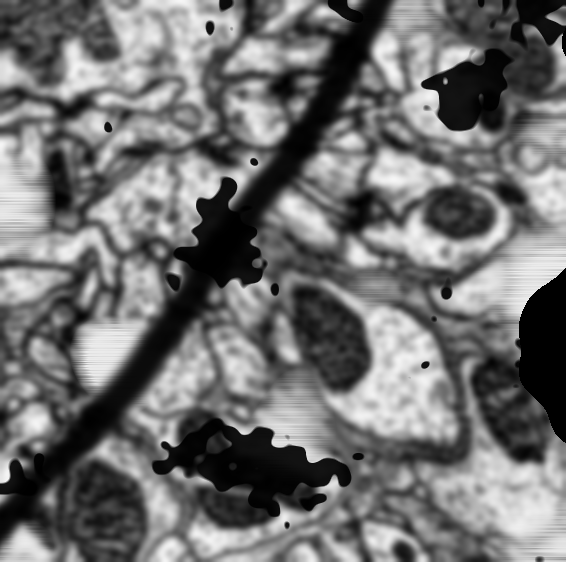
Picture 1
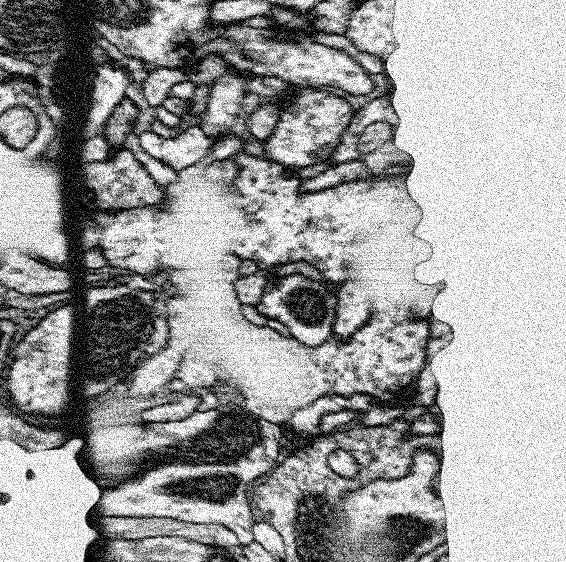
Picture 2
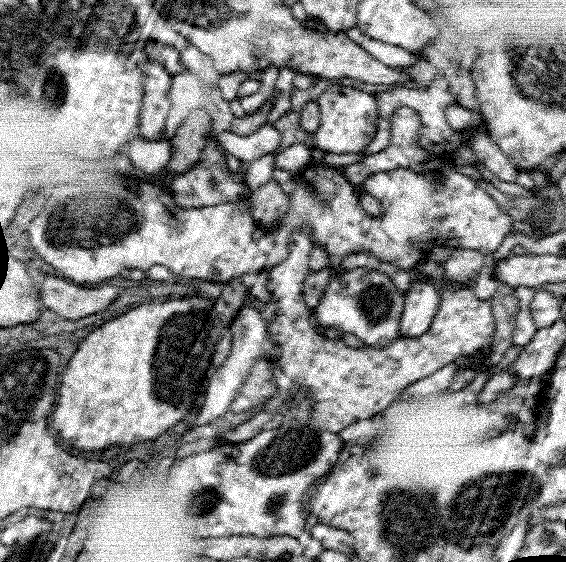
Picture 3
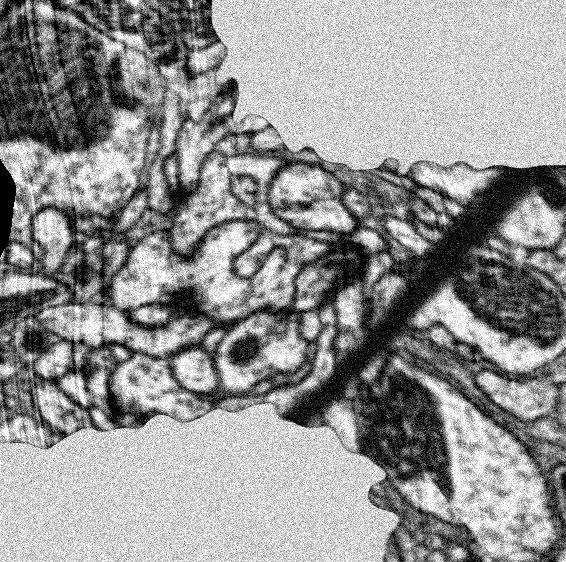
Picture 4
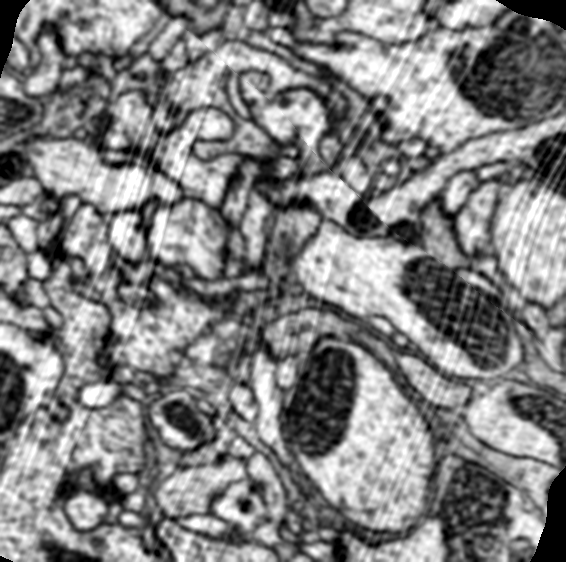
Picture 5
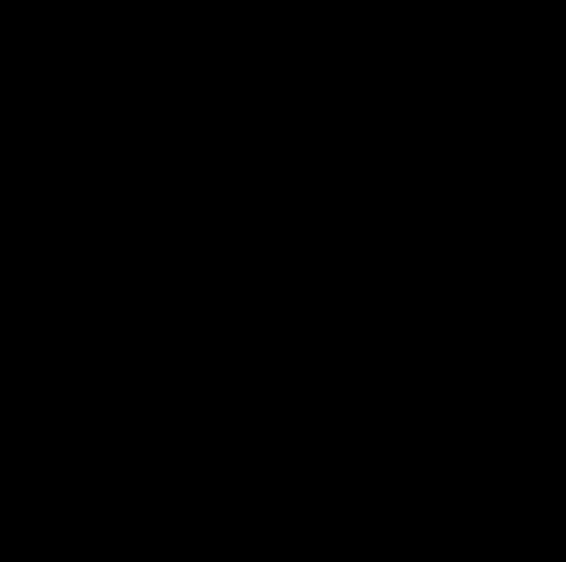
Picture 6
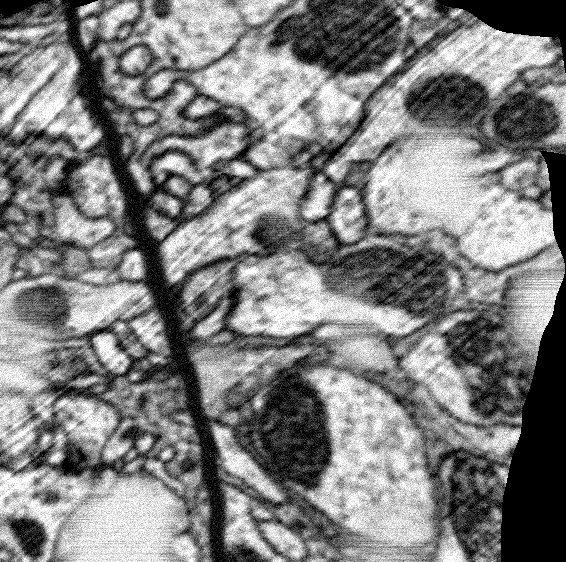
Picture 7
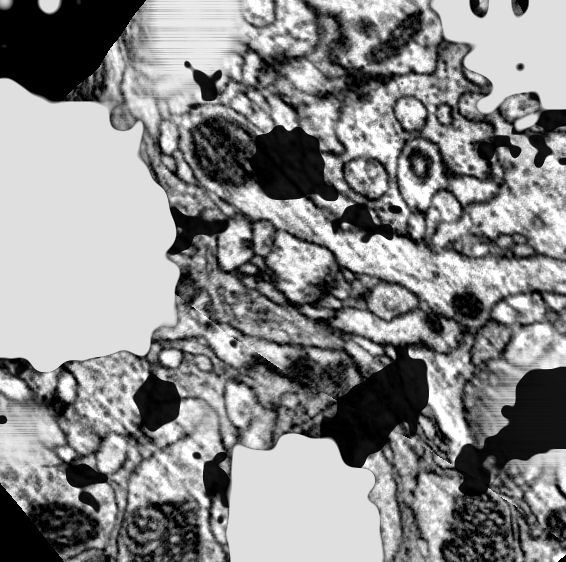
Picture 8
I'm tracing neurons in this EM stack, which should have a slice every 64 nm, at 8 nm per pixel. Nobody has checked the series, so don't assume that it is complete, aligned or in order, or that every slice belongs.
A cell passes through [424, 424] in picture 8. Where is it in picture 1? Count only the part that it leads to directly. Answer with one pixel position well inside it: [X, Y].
[359, 256]

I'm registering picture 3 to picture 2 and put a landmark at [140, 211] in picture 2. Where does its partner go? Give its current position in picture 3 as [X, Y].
[214, 212]

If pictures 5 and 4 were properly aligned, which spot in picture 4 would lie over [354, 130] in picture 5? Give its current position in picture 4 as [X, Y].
[368, 188]

